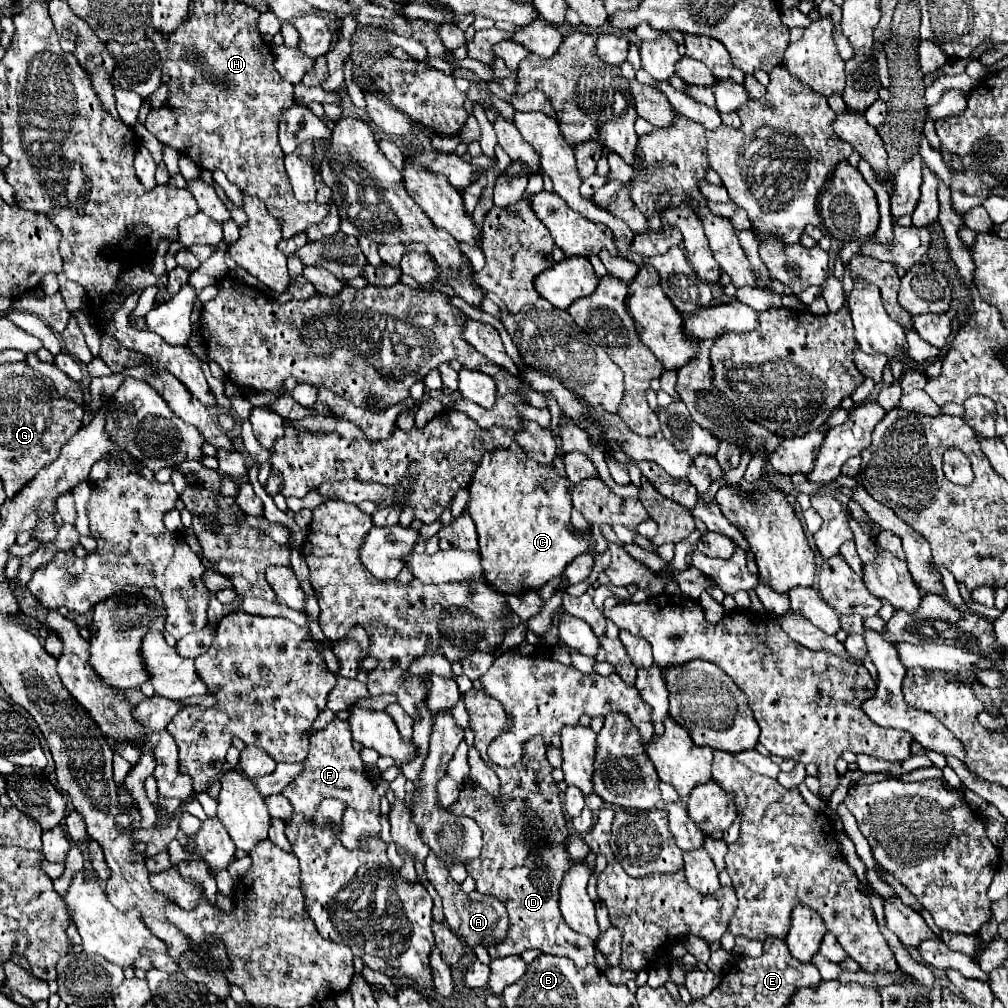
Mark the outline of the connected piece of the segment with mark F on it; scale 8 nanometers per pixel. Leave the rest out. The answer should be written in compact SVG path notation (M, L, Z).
M335 718L327 728L319 730L309 738L309 754L303 760L303 770L283 788L283 796L291 802L295 812L301 812L305 820L313 820L321 800L337 798L345 802L345 812L339 824L331 822L331 828L337 832L337 838L345 844L345 848L361 848L361 844L369 836L381 838L381 822L379 822L379 794L375 784L367 776L365 762L359 752L353 748L353 736L347 720Z

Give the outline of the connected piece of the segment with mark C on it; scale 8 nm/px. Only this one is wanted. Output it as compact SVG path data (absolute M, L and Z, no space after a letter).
M513 442L509 448L497 448L497 450L489 450L485 452L485 456L481 458L481 464L477 466L475 474L473 474L473 482L469 486L469 504L467 504L467 510L477 526L477 534L479 534L479 554L481 554L481 564L483 564L483 570L485 570L485 582L491 584L495 590L503 592L503 594L521 594L523 588L529 588L529 590L537 590L541 588L547 580L563 574L565 566L579 554L585 554L589 550L589 542L577 534L573 528L571 528L571 510L573 510L573 502L571 502L571 486L569 486L569 480L563 478L557 468L553 464L539 464L535 462L517 442Z

